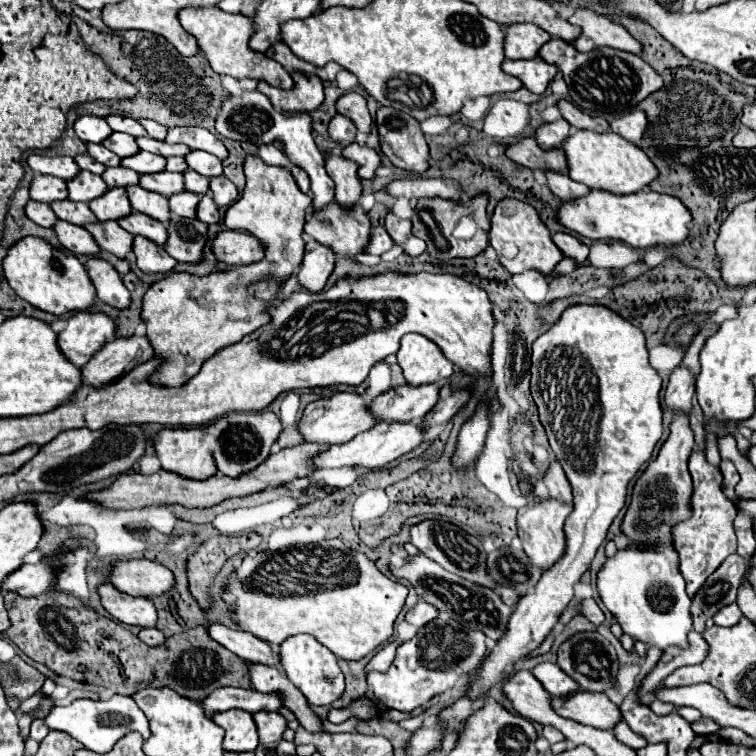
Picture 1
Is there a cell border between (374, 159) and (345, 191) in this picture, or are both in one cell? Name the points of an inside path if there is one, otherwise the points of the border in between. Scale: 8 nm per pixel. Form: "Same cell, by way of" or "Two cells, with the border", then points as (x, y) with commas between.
Two cells, with the border (339, 153), (348, 158), (348, 160), (353, 160), (354, 162), (358, 163), (358, 176), (362, 179)

